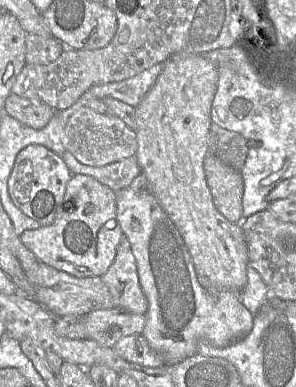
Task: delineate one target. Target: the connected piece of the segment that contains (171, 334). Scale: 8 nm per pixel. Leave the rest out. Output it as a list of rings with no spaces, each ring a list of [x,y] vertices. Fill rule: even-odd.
[[[128,187],[116,191],[115,199],[116,219],[130,244],[139,284],[148,302],[142,335],[151,349],[160,353],[165,363],[171,364],[196,354],[198,342],[201,340],[215,347],[225,347],[246,336],[252,329],[254,314],[242,304],[237,292],[213,292],[200,284],[183,238],[155,197],[151,193],[136,193]]]

